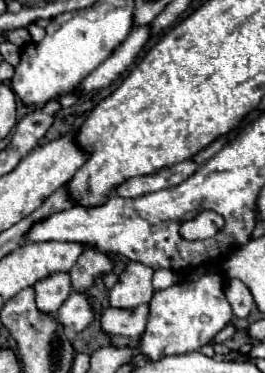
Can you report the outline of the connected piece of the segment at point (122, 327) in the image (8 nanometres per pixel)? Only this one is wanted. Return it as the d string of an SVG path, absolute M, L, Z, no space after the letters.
M140 305L136 309L106 307L100 313L100 325L110 335L140 337L146 329L146 317L148 317L146 305Z

